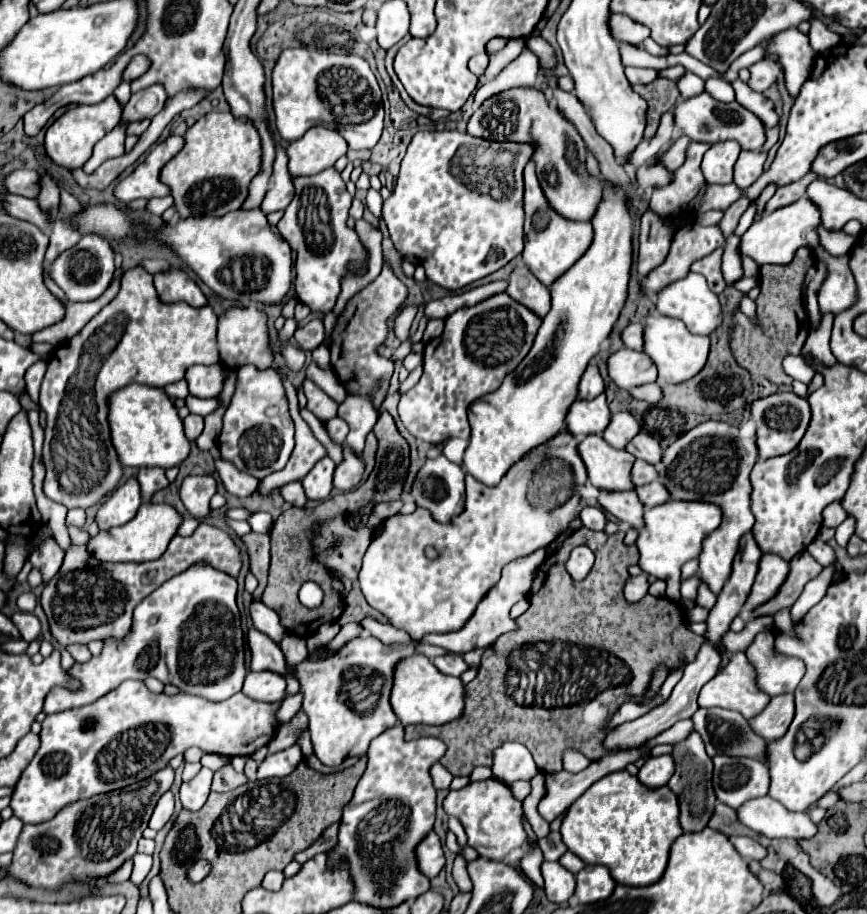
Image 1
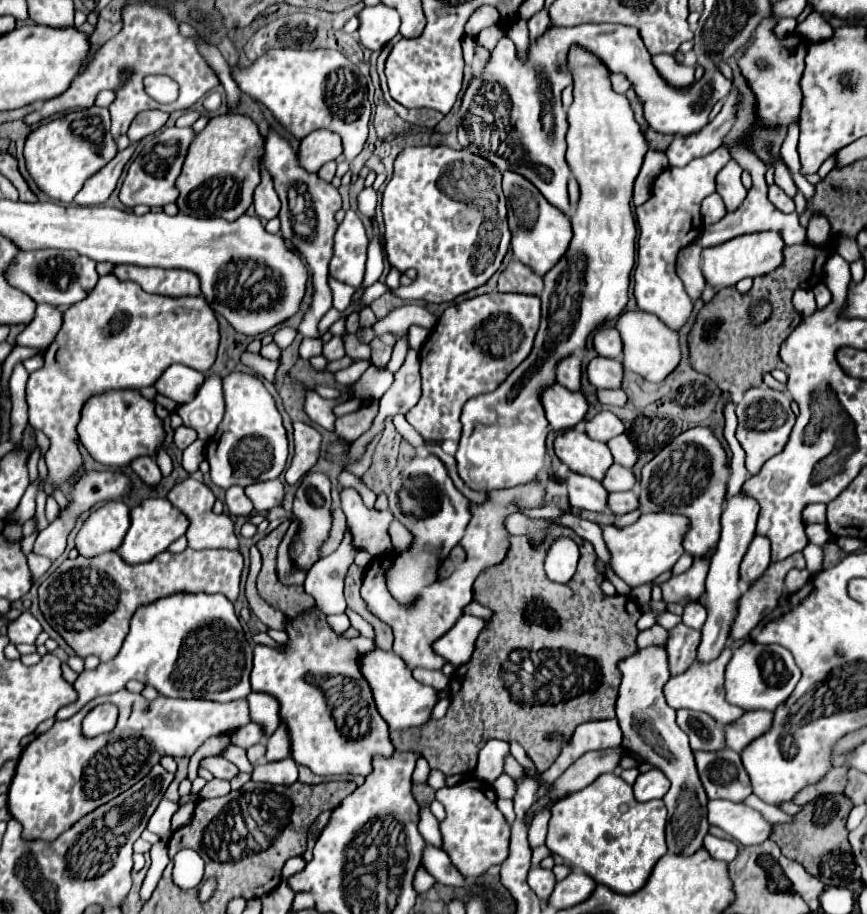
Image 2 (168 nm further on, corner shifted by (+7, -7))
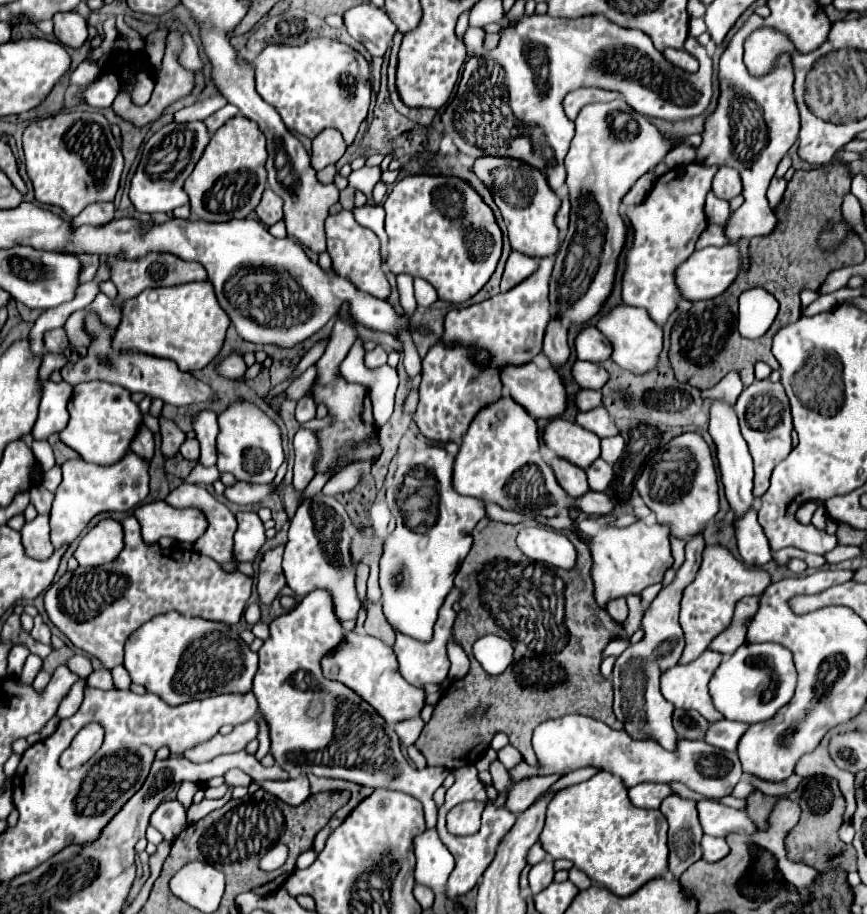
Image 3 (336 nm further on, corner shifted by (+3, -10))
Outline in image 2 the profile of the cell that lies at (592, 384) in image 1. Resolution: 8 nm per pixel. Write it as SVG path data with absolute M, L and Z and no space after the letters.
M571 353L561 359L555 367L555 377L563 387L577 391L581 383L581 357L577 353Z

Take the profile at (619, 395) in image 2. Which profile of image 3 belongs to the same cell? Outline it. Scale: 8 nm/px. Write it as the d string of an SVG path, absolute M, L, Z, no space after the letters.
M581 390L577 394L577 406L579 410L587 412L587 410L593 410L593 406L603 406L603 396L597 392L597 390Z

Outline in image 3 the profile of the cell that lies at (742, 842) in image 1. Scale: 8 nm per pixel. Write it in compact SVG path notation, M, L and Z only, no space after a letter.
M705 836L701 840L701 846L703 846L703 860L707 860L707 862L719 862L719 860L723 860L723 856L729 854L729 846L727 846L725 838Z

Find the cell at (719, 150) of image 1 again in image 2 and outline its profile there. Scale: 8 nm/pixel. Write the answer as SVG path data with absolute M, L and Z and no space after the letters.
M719 147L715 153L693 159L685 167L667 167L653 183L653 193L649 201L635 209L639 239L637 239L637 263L633 271L635 287L633 295L641 311L657 315L667 327L679 329L691 315L693 301L683 291L683 283L675 273L675 259L681 247L691 245L703 231L703 221L699 213L701 201L715 193L715 175L727 165L729 153Z

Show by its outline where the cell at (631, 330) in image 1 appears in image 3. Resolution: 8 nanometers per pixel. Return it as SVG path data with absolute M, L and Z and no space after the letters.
M589 324L583 328L575 340L575 352L579 360L589 362L603 362L611 358L611 342L603 338L603 332L595 328L595 324Z

